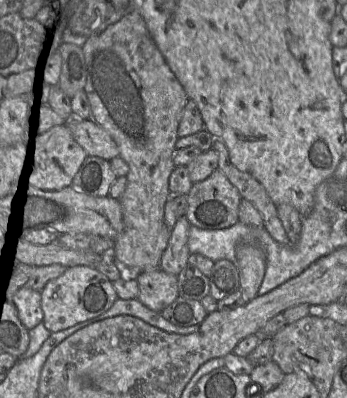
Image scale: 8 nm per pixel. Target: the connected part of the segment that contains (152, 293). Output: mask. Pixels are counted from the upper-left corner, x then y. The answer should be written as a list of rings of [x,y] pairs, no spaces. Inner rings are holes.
[[[160,268],[140,273],[137,280],[138,300],[155,312],[161,313],[179,297],[177,276]]]

